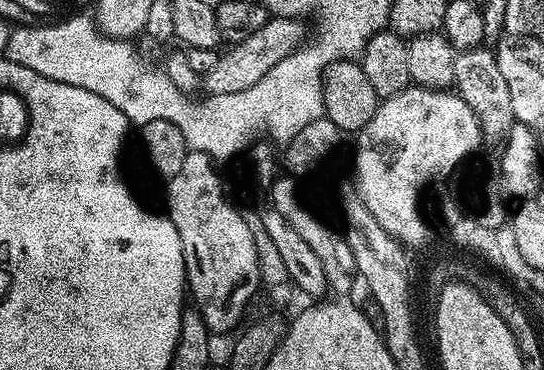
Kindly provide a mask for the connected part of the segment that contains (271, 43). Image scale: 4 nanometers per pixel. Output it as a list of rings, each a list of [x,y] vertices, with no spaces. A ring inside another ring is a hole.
[[[296,16],[269,17],[268,23],[258,28],[258,32],[254,32],[246,40],[229,45],[228,51],[223,51],[219,55],[214,68],[210,68],[202,75],[203,89],[208,89],[207,93],[215,96],[217,94],[237,94],[258,84],[258,80],[262,80],[262,76],[270,72],[270,68],[274,68],[276,64],[286,60],[286,56],[290,56],[305,45],[304,26],[300,22],[303,21]]]

